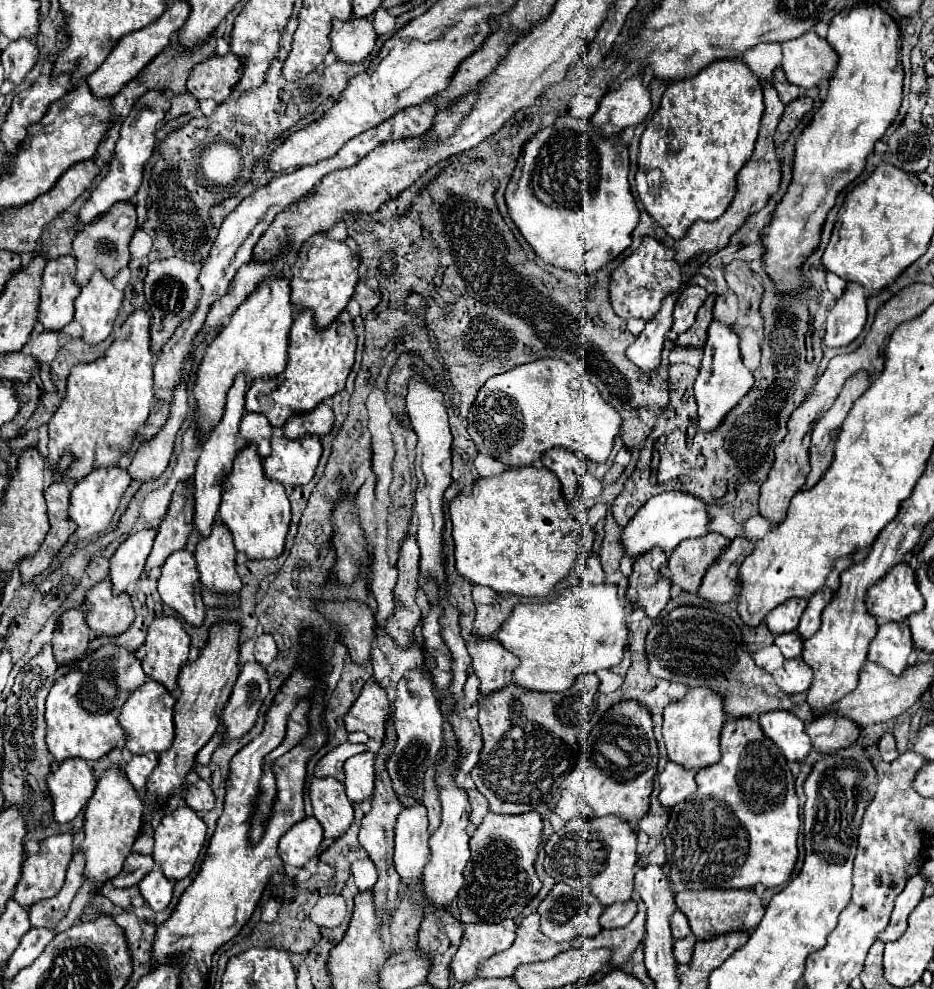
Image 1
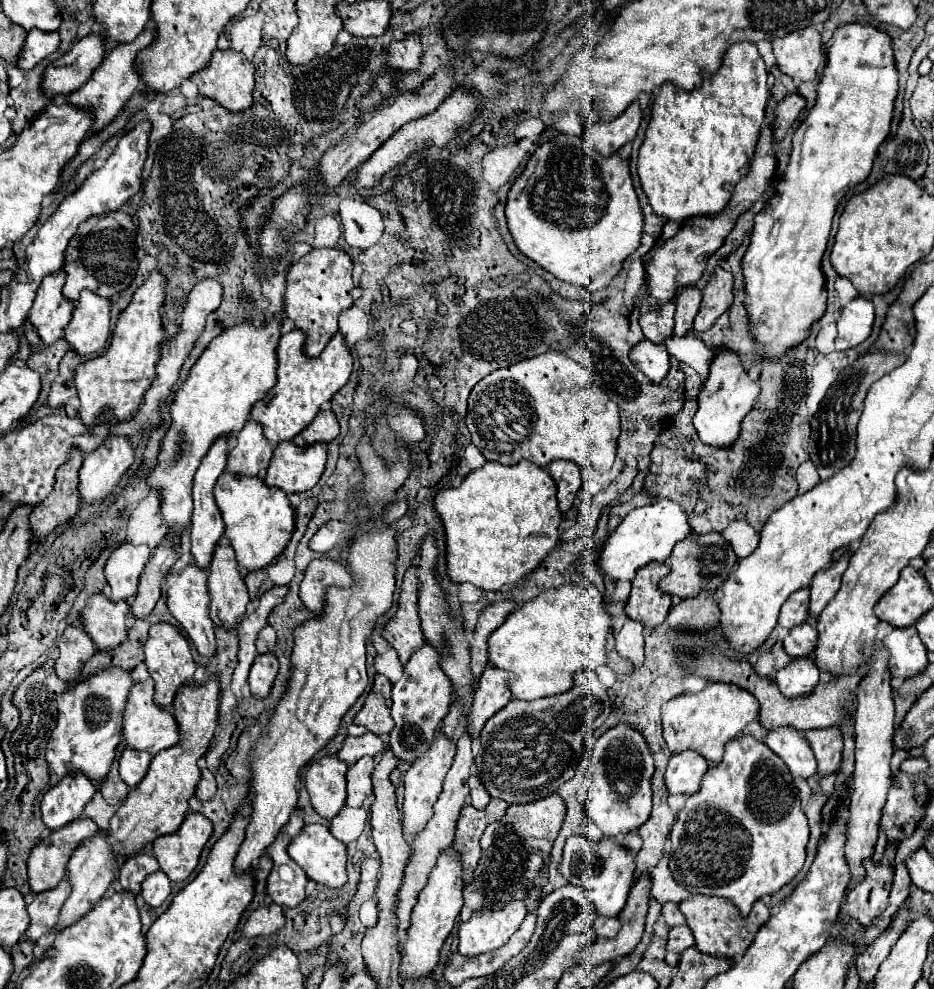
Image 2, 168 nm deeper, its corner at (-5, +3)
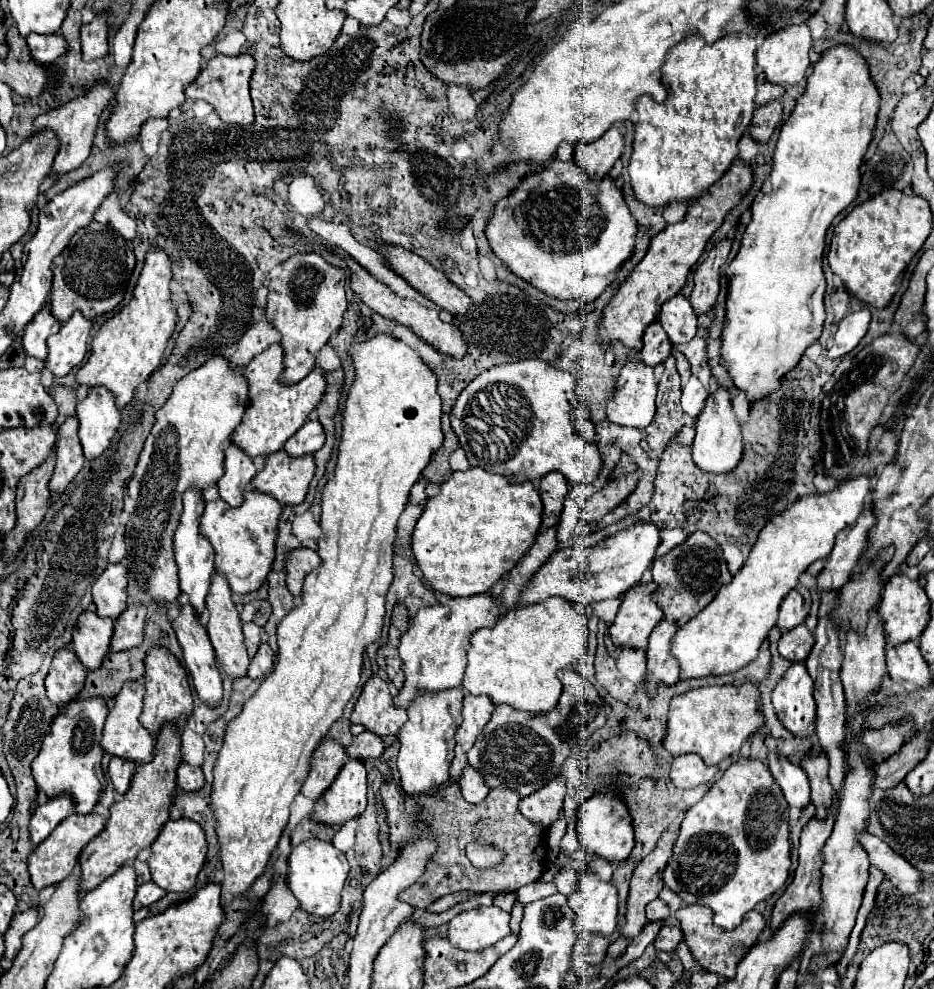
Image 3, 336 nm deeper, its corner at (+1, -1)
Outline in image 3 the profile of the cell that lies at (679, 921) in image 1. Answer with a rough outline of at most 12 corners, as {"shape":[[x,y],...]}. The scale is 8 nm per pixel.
{"shape":[[660,898],[646,906],[650,922],[668,922],[670,908]]}

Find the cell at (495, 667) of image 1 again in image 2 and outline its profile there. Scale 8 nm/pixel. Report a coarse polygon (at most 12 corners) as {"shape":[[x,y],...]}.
{"shape":[[486,666],[468,734],[476,738],[484,722],[510,702],[506,670]]}

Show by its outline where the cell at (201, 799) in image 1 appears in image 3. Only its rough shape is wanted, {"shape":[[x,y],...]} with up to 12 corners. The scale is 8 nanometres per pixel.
{"shape":[[186,762],[178,768],[178,786],[184,792],[198,792],[204,786],[200,768]]}

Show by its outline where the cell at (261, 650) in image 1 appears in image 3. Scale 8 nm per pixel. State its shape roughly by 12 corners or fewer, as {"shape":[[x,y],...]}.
{"shape":[[254,622],[242,624],[248,656],[254,658],[262,644],[262,628]]}

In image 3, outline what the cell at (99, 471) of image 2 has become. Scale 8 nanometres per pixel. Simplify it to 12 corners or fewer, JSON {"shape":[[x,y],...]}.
{"shape":[[108,390],[78,402],[80,442],[100,458],[120,426]]}

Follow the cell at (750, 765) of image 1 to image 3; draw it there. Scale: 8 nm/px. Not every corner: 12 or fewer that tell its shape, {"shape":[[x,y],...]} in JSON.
{"shape":[[740,758],[686,812],[664,884],[740,926],[784,886],[806,772]]}

